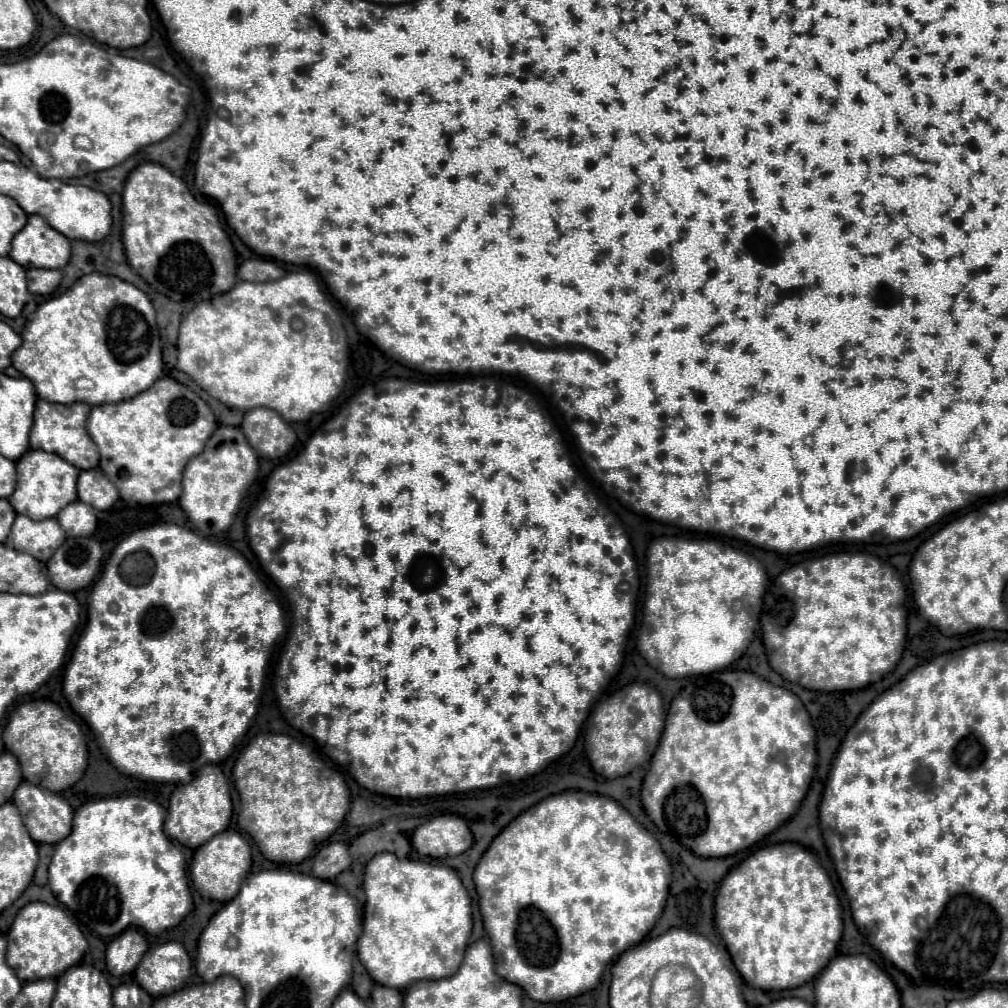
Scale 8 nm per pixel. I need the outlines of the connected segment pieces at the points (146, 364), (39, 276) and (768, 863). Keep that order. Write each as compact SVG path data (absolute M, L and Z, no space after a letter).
M88 273L62 295L38 305L34 317L22 331L22 345L12 353L12 365L34 383L38 397L50 403L70 405L82 401L102 405L130 399L152 387L164 375L154 305L132 283L104 273Z
M28 269L28 291L34 295L50 295L60 285L58 269Z
M798 843L763 846L736 865L718 887L714 923L744 981L762 991L784 991L812 981L837 954L842 937L842 911L830 877L814 854Z

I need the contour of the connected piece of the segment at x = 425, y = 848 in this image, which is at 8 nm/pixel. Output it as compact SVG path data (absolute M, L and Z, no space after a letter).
M440 815L412 833L412 847L428 857L454 857L474 843L468 823L458 815Z

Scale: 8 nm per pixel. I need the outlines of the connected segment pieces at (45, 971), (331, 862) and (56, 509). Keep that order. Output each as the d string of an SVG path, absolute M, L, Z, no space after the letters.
M32 901L24 905L18 911L6 937L8 937L6 963L16 971L20 981L58 977L68 967L78 965L78 961L84 957L88 949L88 941L82 935L80 927L60 907L42 901Z
M328 843L314 855L312 875L332 881L336 875L350 867L350 853L346 843Z
M30 449L16 461L16 489L10 495L10 503L16 509L16 513L28 515L30 519L50 519L56 517L68 503L76 501L76 479L78 469L64 459L60 459L54 453L46 451L34 451Z

